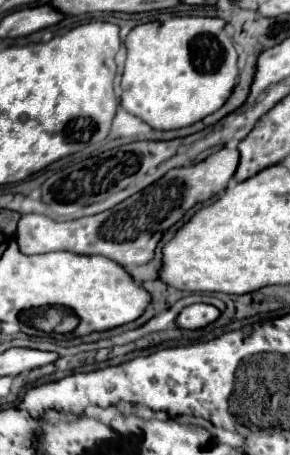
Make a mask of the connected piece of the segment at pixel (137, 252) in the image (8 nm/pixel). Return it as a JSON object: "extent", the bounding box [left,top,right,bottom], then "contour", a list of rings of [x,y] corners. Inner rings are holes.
{"extent":[18,148,240,268],"contour":[[[222,148],[198,164],[170,170],[166,176],[162,176],[146,190],[94,216],[56,222],[42,214],[22,214],[18,222],[18,248],[22,254],[46,254],[56,250],[68,250],[86,256],[94,254],[94,256],[110,258],[122,264],[124,268],[146,264],[154,258],[156,244],[160,242],[164,230],[176,224],[194,204],[210,196],[216,196],[226,188],[226,184],[230,182],[236,170],[238,158],[240,156],[236,148]],[[118,238],[126,238],[126,240],[118,240]]]}

